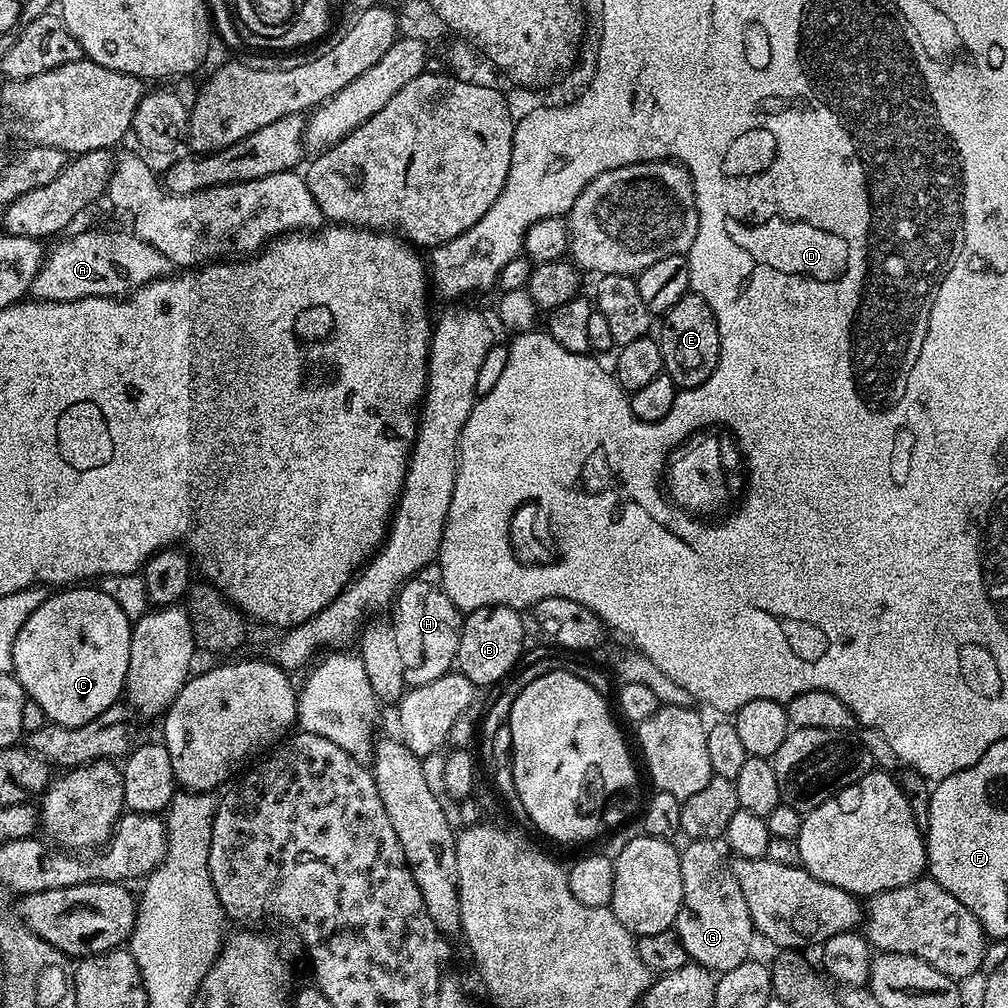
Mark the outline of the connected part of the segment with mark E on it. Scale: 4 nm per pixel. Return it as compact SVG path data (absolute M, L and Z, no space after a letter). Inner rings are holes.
M689 294L674 302L674 306L663 313L662 320L664 325L660 332L658 328L658 339L664 359L664 372L680 390L706 382L720 361L720 335L710 306L701 296Z

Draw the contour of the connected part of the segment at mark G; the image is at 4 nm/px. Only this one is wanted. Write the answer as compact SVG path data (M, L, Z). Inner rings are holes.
M688 840L685 845L680 848L682 906L678 910L674 933L691 963L701 964L713 974L734 970L734 966L749 959L751 952L748 951L754 937L746 898L742 898L742 890L726 860L724 864L725 853L720 853L713 841Z

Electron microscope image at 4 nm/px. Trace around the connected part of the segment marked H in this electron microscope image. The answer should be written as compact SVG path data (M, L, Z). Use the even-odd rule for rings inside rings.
M439 563L427 564L402 585L394 601L395 608L396 613L390 620L396 630L402 666L406 666L406 685L434 682L434 678L442 678L447 672L453 671L458 654L462 613L454 606L454 602L450 602L442 586Z

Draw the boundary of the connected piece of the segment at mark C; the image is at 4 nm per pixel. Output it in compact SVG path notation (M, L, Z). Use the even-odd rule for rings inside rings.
M68 586L45 595L43 602L26 618L18 638L14 638L12 647L12 671L16 681L24 688L25 697L38 706L42 706L45 717L51 723L77 728L86 726L98 714L121 699L124 679L130 662L130 638L133 621L110 598L110 594L101 592L96 586Z

